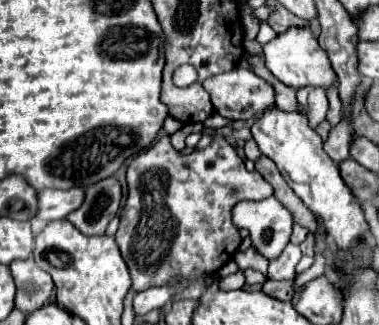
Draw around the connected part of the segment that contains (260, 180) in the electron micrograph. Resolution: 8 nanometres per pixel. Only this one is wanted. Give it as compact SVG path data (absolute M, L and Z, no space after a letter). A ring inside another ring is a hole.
M167 134L131 160L127 186L129 194L115 240L127 262L133 290L141 292L179 278L189 280L189 288L177 300L199 298L205 288L201 280L217 274L237 252L241 236L229 220L229 210L241 200L263 200L273 194L273 186L257 170L245 170L235 148L223 138L213 138L203 150L179 154ZM215 176L221 176L221 192L215 192Z

